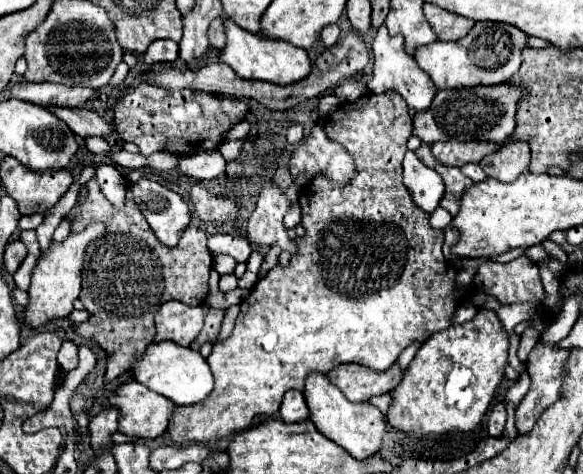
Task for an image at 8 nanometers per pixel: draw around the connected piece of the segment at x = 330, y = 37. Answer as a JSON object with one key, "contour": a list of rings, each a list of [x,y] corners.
{"contour":[[[327,25],[327,27],[321,31],[321,39],[323,39],[325,47],[333,47],[333,43],[337,43],[339,37],[341,37],[339,25]]]}

